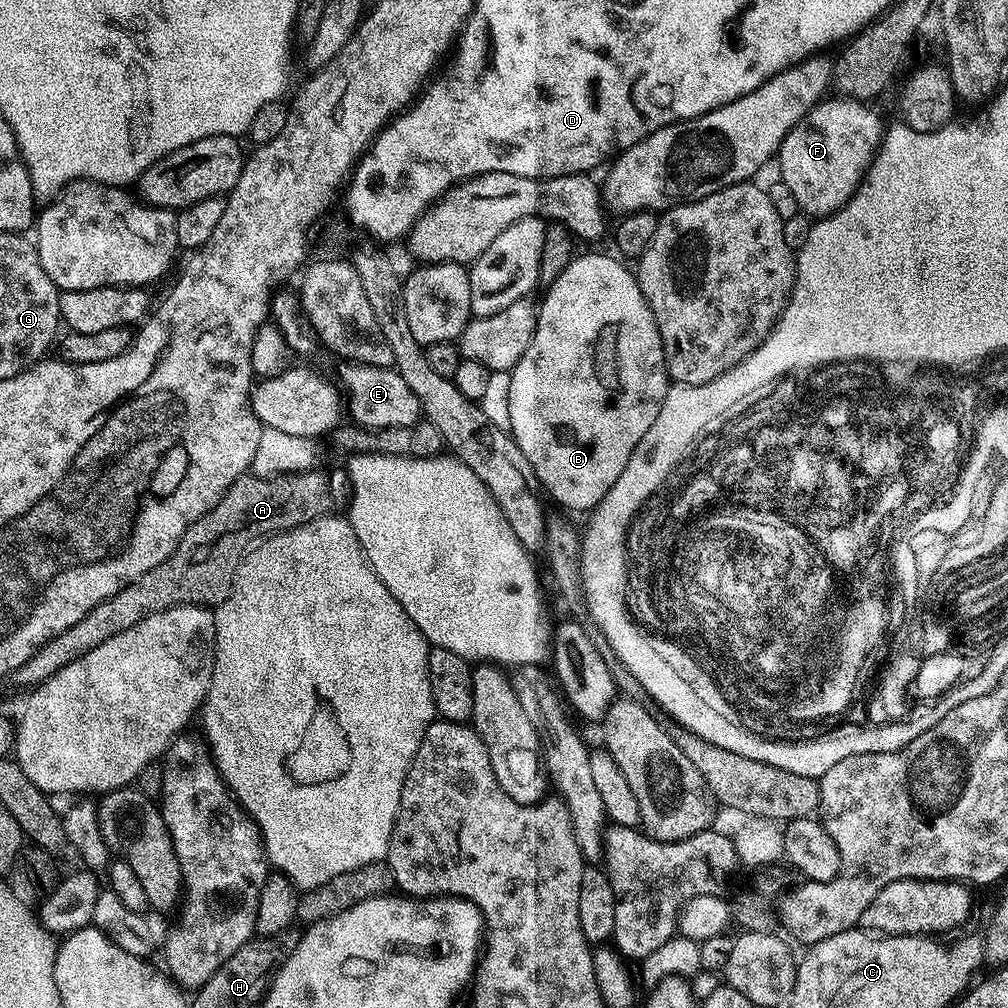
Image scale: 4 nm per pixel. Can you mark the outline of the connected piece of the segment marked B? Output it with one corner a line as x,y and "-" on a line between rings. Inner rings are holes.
596,252
590,253
589,256
577,255
568,263
566,270
558,274
556,281
543,293
544,301
539,301
534,338
530,338
530,346
526,346
526,354
518,358
510,378
510,431
522,454
526,454
526,462
530,462
541,489
547,495
549,492
564,508
573,508
576,512
585,511
584,513
598,507
602,498
606,498
610,486
618,482
622,470
626,470
626,462
630,462
630,454
634,454
634,446
642,442
646,430
650,430
654,418
658,418
658,410
662,410
662,402
666,402
666,394
670,387
662,338
658,334
658,322
654,322
654,314
638,286
633,269
623,268
619,264
621,261
615,255
612,256
599,256

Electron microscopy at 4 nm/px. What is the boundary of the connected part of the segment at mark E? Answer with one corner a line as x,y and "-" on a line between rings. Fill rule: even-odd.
344,362
339,366
341,368
338,384
346,397
346,412
347,415
348,412
352,415
349,416
351,423
371,430
402,428
421,423
422,413
418,398
414,398
414,390
406,386
406,381
398,375
395,368
379,368
351,362

